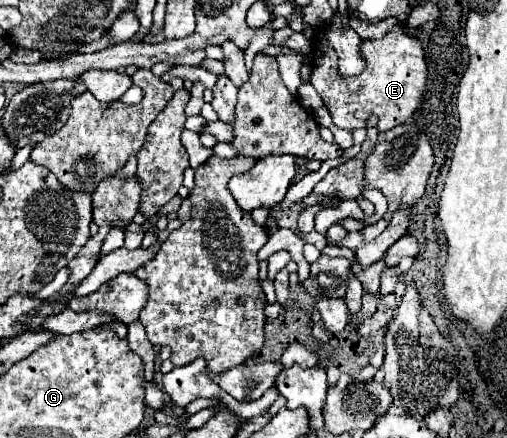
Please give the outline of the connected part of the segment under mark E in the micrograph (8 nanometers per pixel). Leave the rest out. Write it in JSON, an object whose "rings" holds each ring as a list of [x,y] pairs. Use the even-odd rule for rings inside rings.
{"rings":[[[395,25],[381,39],[365,39],[359,45],[359,55],[365,59],[365,69],[359,75],[343,77],[339,75],[337,53],[327,41],[327,29],[317,29],[311,39],[313,45],[313,73],[311,85],[321,95],[325,107],[331,113],[331,119],[337,127],[347,131],[366,128],[371,115],[379,119],[379,131],[389,131],[405,123],[421,103],[425,83],[427,83],[427,65],[421,43],[415,37],[409,37],[401,25]]]}

